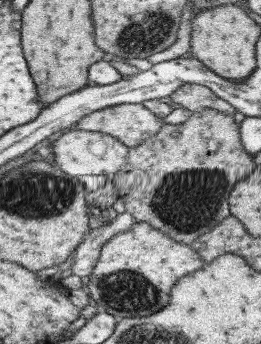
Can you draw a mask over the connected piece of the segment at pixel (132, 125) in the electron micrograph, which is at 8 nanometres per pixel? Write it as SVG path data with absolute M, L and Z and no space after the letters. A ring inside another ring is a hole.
M139 103L94 110L76 122L76 129L102 132L116 138L127 147L134 147L156 134L162 125L160 118Z

